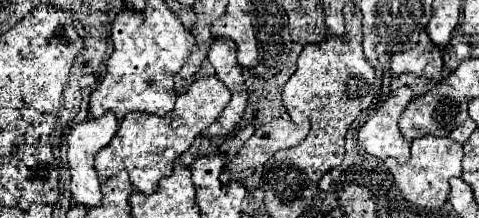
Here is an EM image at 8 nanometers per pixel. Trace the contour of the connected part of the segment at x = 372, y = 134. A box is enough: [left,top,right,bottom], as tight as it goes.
[359,87,413,163]

